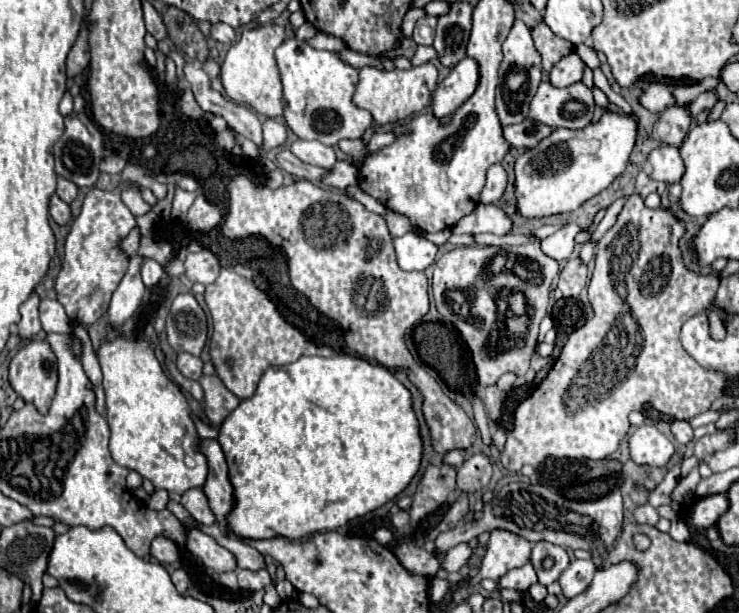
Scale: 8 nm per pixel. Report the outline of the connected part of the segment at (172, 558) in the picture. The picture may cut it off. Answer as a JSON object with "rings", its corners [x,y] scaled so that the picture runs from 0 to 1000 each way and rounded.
{"rings":[[[208,879],[206,886],[206,905],[217,915],[217,918],[238,918],[244,915],[244,892],[230,883],[230,879]]]}

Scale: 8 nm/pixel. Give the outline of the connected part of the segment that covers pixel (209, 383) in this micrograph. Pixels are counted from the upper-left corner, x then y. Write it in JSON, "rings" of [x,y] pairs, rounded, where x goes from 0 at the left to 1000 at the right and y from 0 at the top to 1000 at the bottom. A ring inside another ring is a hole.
{"rings":[[[273,612],[273,618],[268,625],[276,635],[276,670],[279,670],[279,680],[284,684],[284,690],[298,697],[300,687],[322,664],[325,651],[317,641],[311,641],[292,612],[287,612],[287,615]]]}

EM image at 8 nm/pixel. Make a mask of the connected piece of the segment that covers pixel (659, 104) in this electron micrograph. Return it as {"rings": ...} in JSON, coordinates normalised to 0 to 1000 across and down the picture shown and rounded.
{"rings":[[[882,132],[866,155],[866,171],[882,184],[896,184],[899,178],[915,171],[915,162],[909,155],[909,145],[904,145],[904,139]]]}

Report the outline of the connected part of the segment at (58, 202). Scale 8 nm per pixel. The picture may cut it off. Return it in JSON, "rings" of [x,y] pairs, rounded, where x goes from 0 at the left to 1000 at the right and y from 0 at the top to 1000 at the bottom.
{"rings":[[[76,315],[68,321],[68,351],[78,367],[89,367],[95,357],[95,338]]]}

